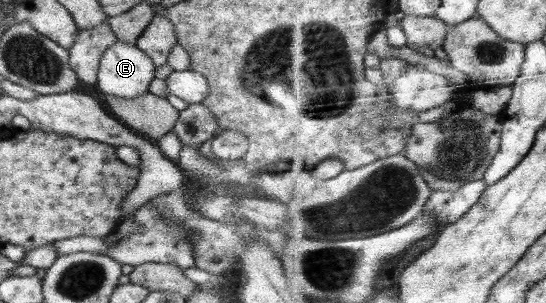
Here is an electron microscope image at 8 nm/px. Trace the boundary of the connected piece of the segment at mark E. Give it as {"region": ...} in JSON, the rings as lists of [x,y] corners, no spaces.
{"region":[[[117,40],[100,59],[97,86],[103,94],[137,98],[149,90],[154,71],[154,63],[145,52]]]}

